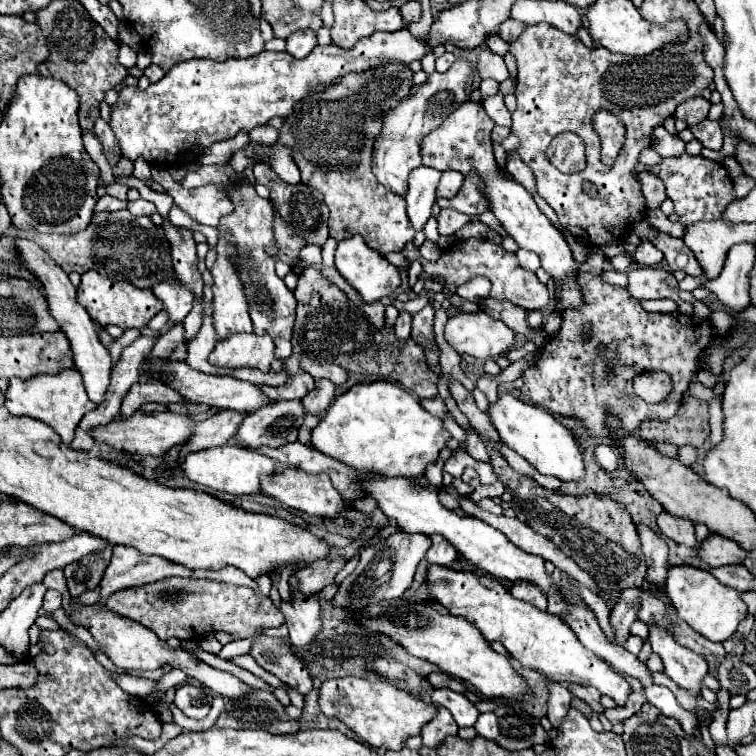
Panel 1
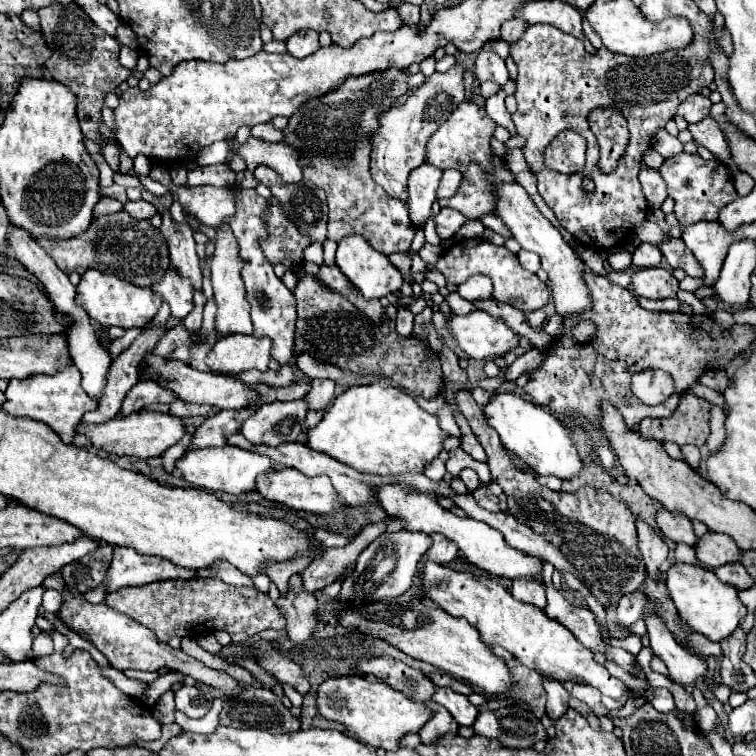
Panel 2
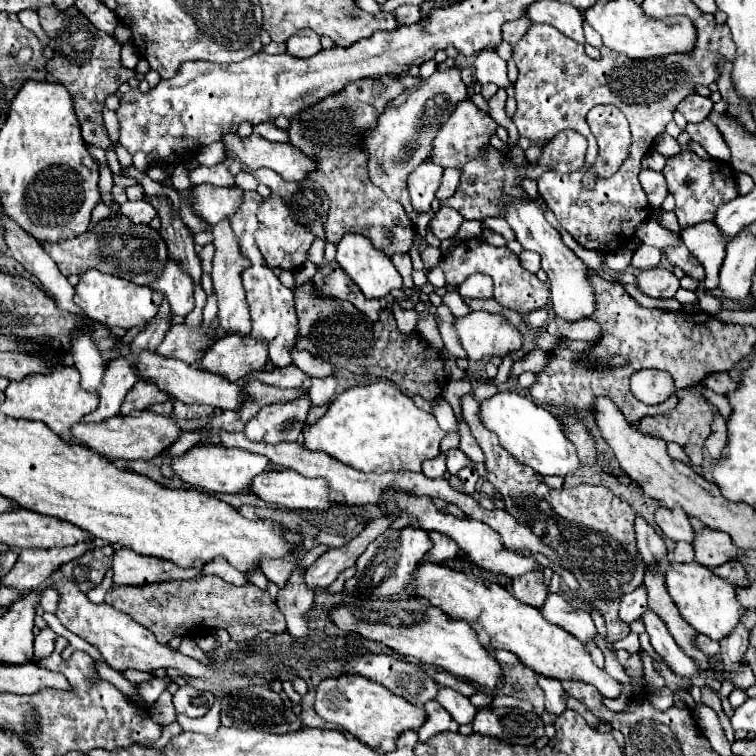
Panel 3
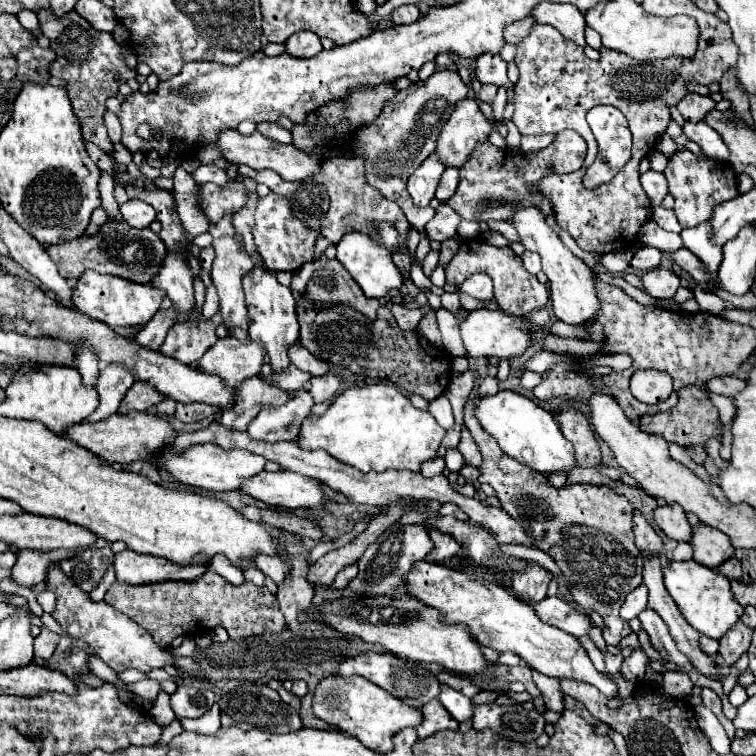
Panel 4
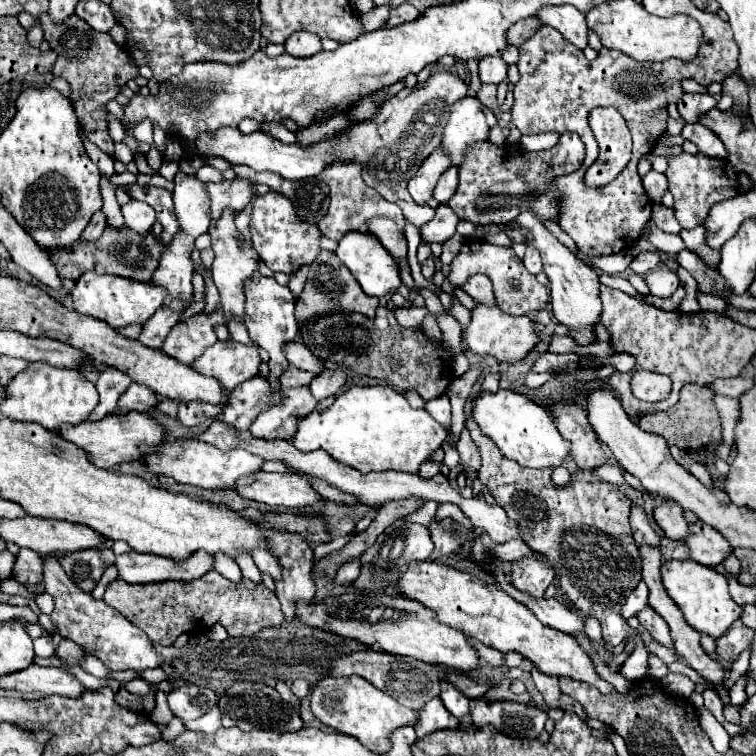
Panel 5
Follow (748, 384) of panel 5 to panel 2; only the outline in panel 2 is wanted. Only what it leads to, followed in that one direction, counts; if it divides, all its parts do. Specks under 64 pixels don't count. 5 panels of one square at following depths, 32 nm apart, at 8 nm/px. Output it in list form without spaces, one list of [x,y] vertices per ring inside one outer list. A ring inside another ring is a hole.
[[[704,372],[698,382],[702,382],[704,386],[710,386],[716,392],[724,392],[728,386],[728,376],[726,372]]]

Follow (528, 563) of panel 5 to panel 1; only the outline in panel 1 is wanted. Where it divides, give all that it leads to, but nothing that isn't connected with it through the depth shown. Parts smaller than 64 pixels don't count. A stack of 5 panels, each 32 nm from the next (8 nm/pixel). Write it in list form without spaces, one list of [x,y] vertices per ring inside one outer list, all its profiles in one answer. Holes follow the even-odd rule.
[[[514,582],[512,586],[512,596],[518,598],[518,600],[524,600],[532,606],[536,606],[538,610],[546,610],[546,596],[542,594],[542,590],[536,586],[536,584],[530,584],[530,582]]]

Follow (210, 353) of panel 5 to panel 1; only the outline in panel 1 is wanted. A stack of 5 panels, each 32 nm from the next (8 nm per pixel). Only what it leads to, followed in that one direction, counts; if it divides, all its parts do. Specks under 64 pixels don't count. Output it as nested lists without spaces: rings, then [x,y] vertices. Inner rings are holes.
[[[236,334],[228,340],[216,344],[210,354],[212,364],[226,368],[258,368],[262,372],[270,370],[274,360],[274,344],[270,336],[264,334]]]

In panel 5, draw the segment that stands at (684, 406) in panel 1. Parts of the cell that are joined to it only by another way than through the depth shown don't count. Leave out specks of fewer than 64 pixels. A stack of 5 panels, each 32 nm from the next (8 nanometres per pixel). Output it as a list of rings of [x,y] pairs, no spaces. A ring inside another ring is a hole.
[[[688,384],[680,390],[680,399],[676,406],[672,406],[666,412],[646,412],[640,414],[640,422],[638,426],[646,432],[664,436],[666,442],[670,446],[678,446],[682,450],[694,450],[700,446],[706,446],[708,442],[720,442],[722,434],[720,434],[720,418],[718,418],[718,410],[712,402],[714,392],[708,386],[696,386],[696,384]]]

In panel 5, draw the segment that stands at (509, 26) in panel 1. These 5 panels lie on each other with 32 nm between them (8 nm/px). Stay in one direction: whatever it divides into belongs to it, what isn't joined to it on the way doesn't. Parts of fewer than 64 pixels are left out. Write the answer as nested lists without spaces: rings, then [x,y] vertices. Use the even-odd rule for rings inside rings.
[[[524,18],[516,24],[512,24],[508,30],[506,30],[506,38],[508,38],[508,44],[514,44],[514,46],[520,46],[524,40],[528,40],[528,36],[532,36],[532,32],[540,26],[538,18]]]

